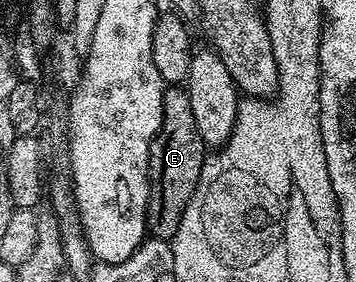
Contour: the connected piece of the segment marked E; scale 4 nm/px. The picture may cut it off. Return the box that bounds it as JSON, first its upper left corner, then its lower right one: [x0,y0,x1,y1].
[146,87,208,241]

